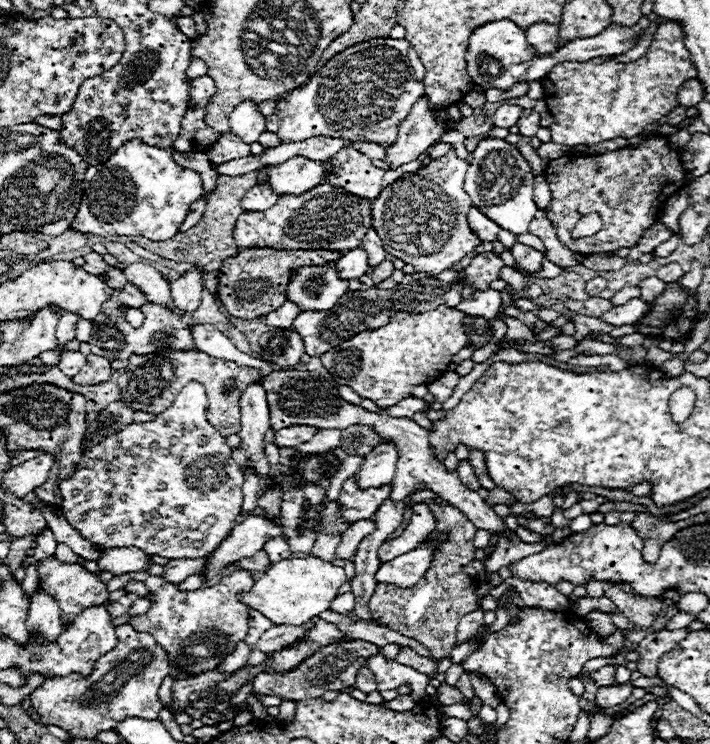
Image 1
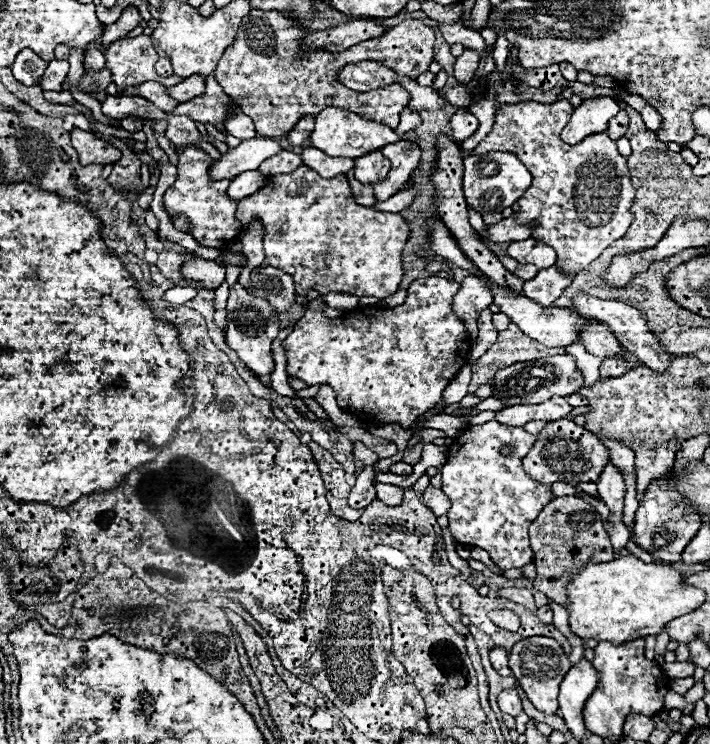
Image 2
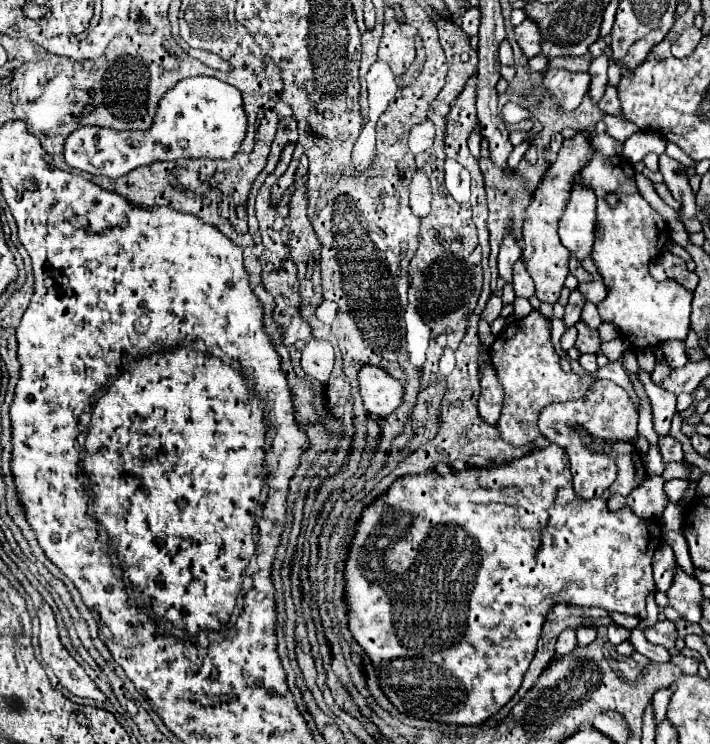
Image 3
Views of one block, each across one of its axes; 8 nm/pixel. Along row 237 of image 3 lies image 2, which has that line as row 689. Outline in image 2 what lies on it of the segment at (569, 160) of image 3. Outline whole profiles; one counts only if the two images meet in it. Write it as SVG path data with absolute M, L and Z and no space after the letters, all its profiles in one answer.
M544 636L526 638L524 642L516 642L516 646L512 648L508 658L510 658L510 670L516 678L516 682L526 692L528 700L540 712L556 714L556 710L558 710L558 686L560 686L560 680L564 678L564 674L568 672L568 668L572 666L568 656L564 654L562 646L556 640L544 638Z

